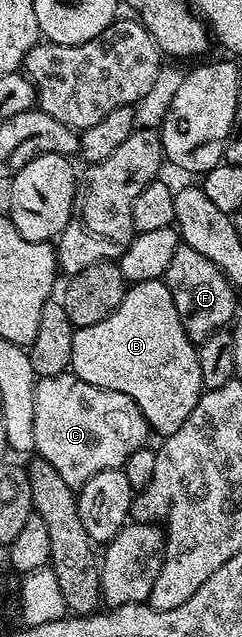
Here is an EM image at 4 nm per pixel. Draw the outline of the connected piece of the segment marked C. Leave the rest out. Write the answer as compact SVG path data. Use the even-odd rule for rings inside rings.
M71 371L37 380L34 391L35 452L46 463L50 463L68 485L85 485L87 481L94 479L94 475L98 475L98 471L123 469L126 459L134 455L134 451L149 444L148 437L150 438L148 420L142 415L138 403L130 399L130 395L122 395L122 391L94 387Z

